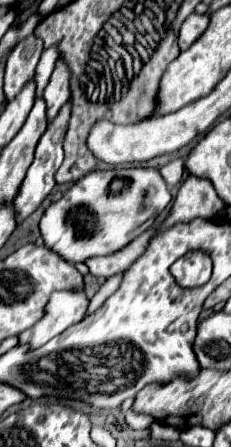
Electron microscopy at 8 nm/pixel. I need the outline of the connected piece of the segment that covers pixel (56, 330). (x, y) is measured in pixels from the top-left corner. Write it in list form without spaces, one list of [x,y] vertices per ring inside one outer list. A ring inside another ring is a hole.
[[[57,291],[47,303],[45,315],[27,331],[19,335],[19,345],[39,349],[49,339],[61,335],[67,327],[79,323],[89,305],[85,291]]]

